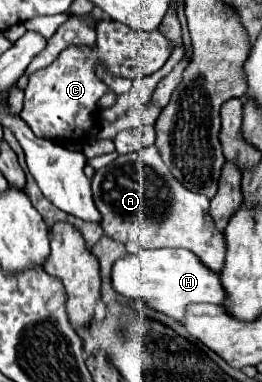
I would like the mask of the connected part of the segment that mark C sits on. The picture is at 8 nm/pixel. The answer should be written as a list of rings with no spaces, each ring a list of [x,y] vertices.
[[[102,19],[96,25],[96,45],[70,45],[54,63],[38,69],[28,77],[24,89],[22,119],[32,127],[38,137],[46,137],[54,143],[86,143],[92,137],[92,129],[98,121],[98,99],[110,91],[110,87],[98,77],[96,67],[106,67],[108,75],[138,79],[158,71],[172,53],[172,43],[158,29],[144,33],[126,27],[114,19]]]

